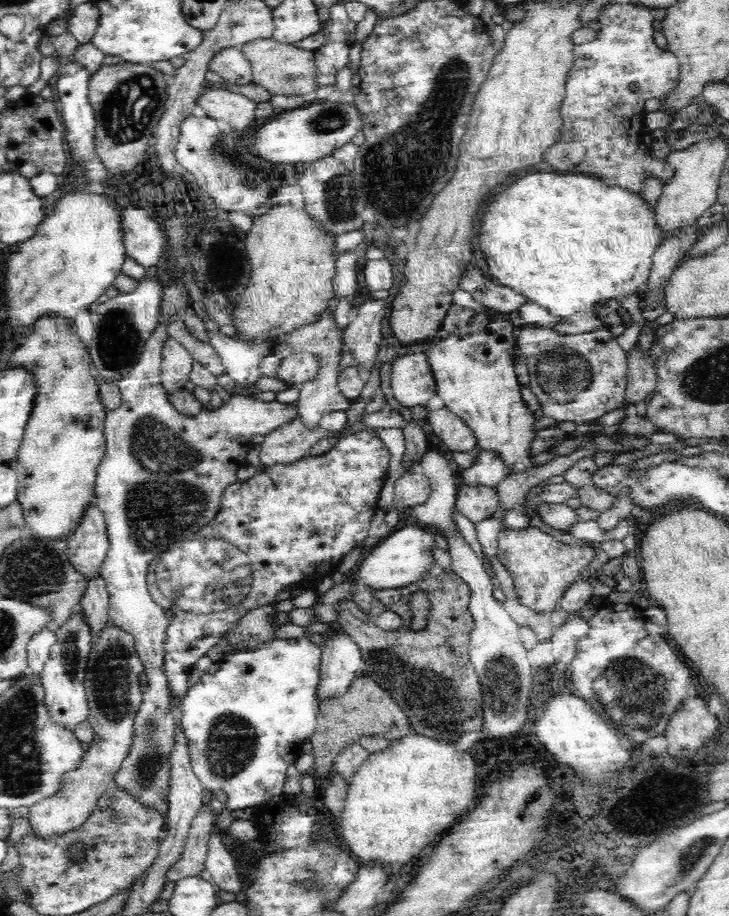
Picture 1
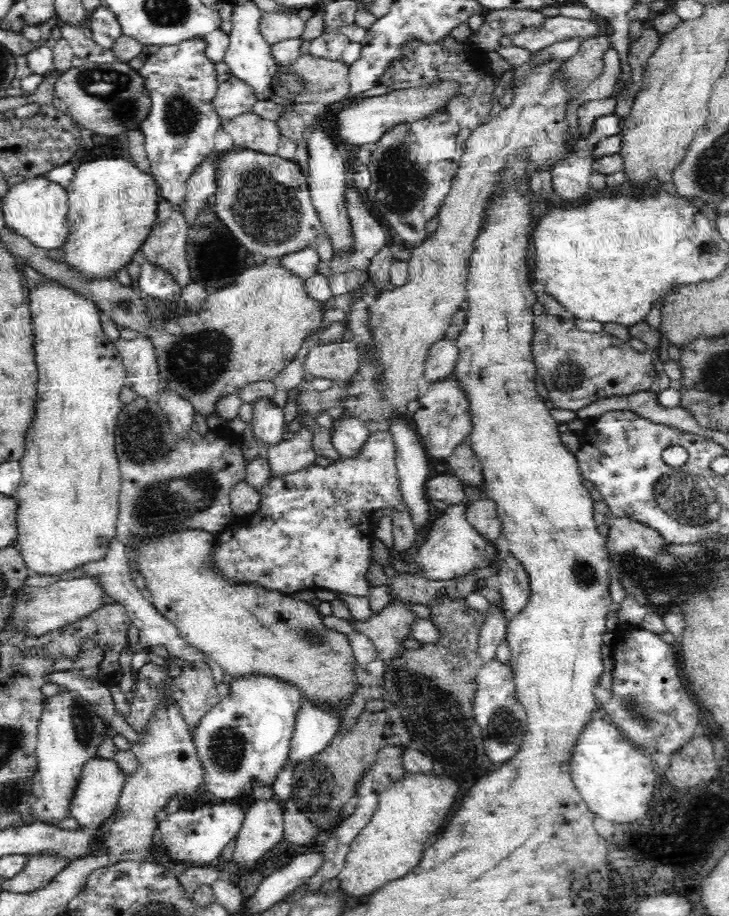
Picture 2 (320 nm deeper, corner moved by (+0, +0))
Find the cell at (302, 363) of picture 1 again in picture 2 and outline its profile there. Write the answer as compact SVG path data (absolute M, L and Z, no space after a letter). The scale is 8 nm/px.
M344 340L311 348L305 357L303 370L314 378L329 378L334 383L349 382L357 373L360 361L358 345Z

